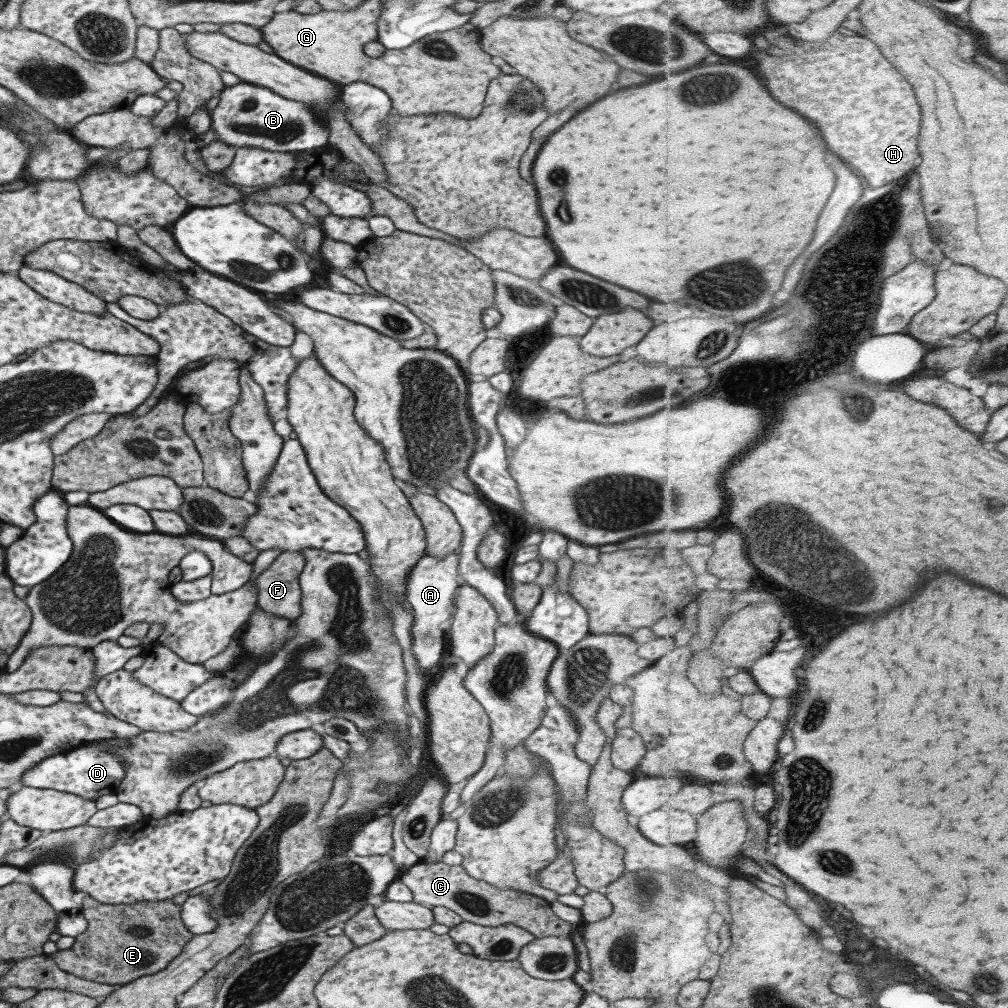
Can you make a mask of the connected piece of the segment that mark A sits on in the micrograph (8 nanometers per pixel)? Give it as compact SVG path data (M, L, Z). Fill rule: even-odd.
M452 552L446 556L423 555L410 569L404 582L404 602L410 607L412 625L410 626L411 652L417 662L420 673L429 681L431 668L440 665L446 652L446 630L452 615L449 612L451 597L455 588L462 583L458 575L459 553Z

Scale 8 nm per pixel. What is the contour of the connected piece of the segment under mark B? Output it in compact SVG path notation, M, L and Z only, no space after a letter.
M239 81L230 87L225 87L217 97L219 98L219 103L210 112L210 128L208 132L197 135L197 140L195 140L199 148L211 140L223 142L223 144L235 148L252 146L261 150L286 153L308 151L311 149L320 150L328 146L328 124L322 121L305 103L289 100L287 97L282 97L277 93L271 92L271 89L243 81Z

